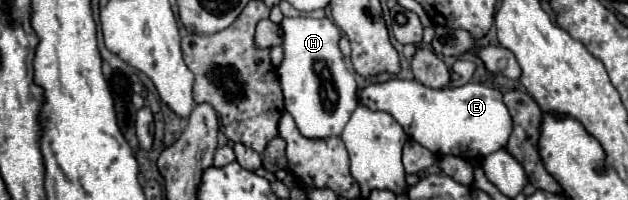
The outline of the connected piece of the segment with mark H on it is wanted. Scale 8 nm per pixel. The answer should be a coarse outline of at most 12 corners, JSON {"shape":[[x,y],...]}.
{"shape":[[283,18],[285,110],[341,134],[357,84],[329,18]]}

